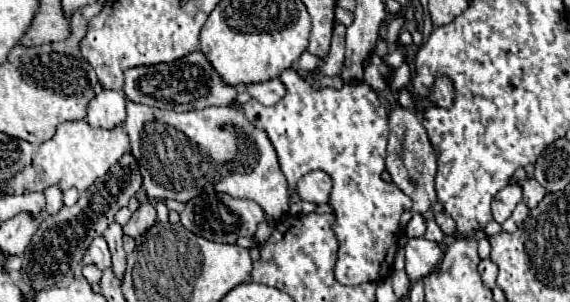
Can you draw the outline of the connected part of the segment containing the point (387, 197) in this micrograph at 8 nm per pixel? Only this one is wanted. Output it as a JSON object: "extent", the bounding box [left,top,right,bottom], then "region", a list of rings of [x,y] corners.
{"extent":[242,68,412,286],"region":[[[294,68],[280,74],[282,84],[286,86],[286,96],[272,104],[264,106],[256,100],[248,100],[242,110],[248,122],[264,130],[278,154],[282,174],[288,184],[296,184],[310,170],[324,170],[332,176],[334,186],[330,194],[330,206],[336,214],[334,232],[338,236],[340,248],[336,258],[336,280],[346,286],[358,286],[362,282],[380,282],[392,272],[392,260],[398,250],[398,222],[404,210],[412,208],[412,200],[394,184],[388,184],[380,178],[385,170],[386,145],[388,142],[388,114],[380,104],[376,92],[366,82],[350,82],[340,90],[336,88],[314,88],[308,84]]]}

